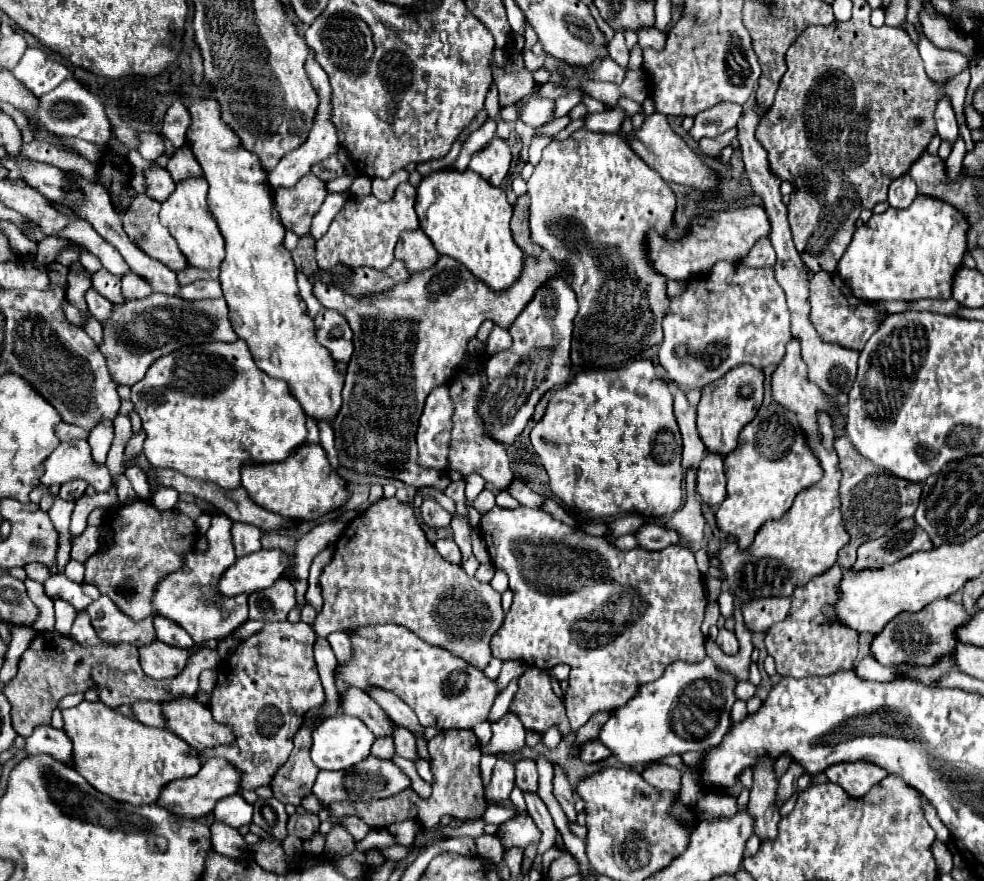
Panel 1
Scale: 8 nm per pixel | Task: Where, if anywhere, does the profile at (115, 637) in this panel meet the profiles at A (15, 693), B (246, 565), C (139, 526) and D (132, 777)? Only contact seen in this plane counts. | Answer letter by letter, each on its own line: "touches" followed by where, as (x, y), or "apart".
A: touches (120, 643)
B: apart
C: touches (124, 612)
D: apart

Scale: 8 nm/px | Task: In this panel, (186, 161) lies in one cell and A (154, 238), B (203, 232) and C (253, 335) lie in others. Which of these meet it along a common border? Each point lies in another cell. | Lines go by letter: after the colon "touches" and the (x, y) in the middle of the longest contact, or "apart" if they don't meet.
A: apart
B: touches (188, 178)
C: touches (197, 162)

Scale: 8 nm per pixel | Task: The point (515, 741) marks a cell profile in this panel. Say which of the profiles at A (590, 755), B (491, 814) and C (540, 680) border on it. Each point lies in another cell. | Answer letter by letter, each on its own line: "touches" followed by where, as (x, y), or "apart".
A: apart
B: apart
C: touches (519, 720)

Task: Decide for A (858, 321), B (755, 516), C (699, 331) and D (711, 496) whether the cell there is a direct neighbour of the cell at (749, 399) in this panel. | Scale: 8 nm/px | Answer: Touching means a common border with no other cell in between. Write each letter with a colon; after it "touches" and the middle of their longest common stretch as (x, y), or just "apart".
A: apart
B: touches (741, 431)
C: touches (729, 371)
D: touches (716, 452)

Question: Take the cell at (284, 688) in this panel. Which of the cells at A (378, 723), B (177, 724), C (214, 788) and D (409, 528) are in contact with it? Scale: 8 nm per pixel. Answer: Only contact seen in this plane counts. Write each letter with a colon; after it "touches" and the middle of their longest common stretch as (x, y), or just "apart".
A: apart
B: touches (223, 724)
C: touches (231, 764)
D: touches (314, 631)

